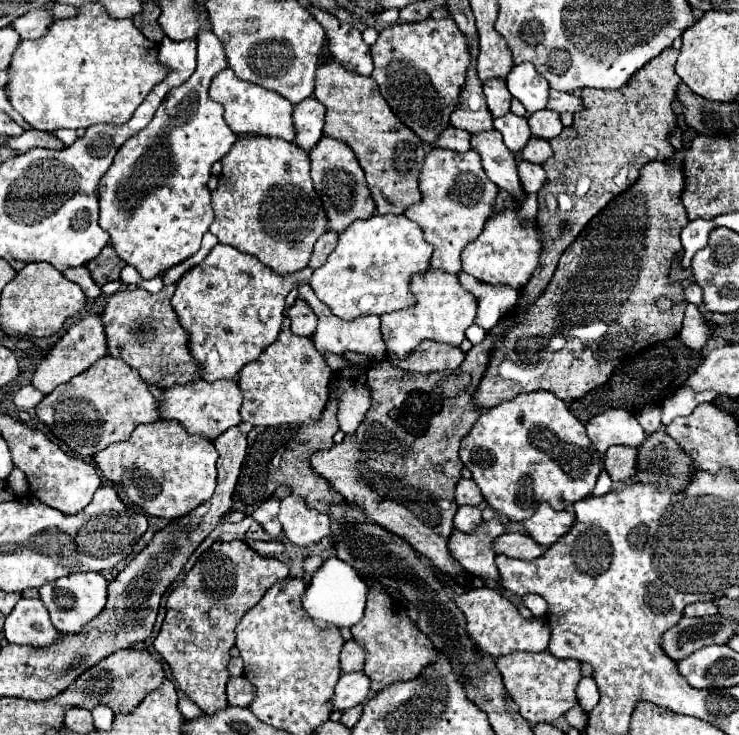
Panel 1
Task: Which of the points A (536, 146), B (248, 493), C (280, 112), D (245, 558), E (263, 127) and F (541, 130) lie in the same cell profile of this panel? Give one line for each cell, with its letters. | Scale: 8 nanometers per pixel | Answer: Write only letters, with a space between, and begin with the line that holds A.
A
B
C E
D
F

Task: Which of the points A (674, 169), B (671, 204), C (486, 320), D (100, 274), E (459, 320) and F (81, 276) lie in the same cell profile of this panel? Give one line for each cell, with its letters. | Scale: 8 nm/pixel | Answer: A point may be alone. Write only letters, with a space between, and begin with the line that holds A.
A B
C
D
E
F

